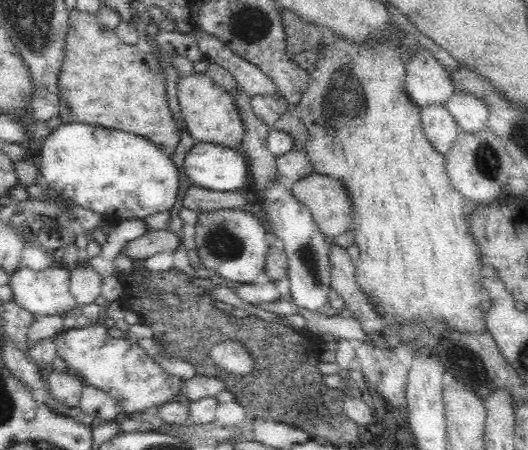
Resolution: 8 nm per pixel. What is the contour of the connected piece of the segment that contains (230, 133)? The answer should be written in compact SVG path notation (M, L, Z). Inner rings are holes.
M206 73L181 75L177 82L178 101L187 131L196 142L240 147L245 134L243 120L236 109L233 96L214 82Z

